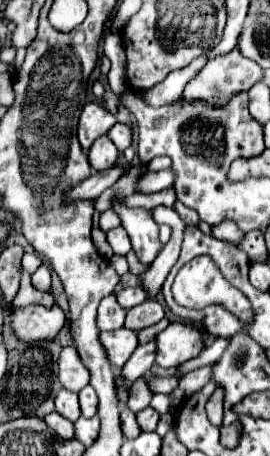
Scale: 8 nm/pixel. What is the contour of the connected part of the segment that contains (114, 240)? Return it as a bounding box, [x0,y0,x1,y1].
[106,226,130,256]

